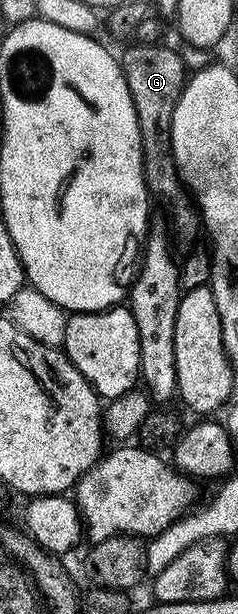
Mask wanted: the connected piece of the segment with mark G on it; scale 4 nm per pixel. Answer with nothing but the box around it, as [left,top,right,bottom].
[120,42,196,239]

